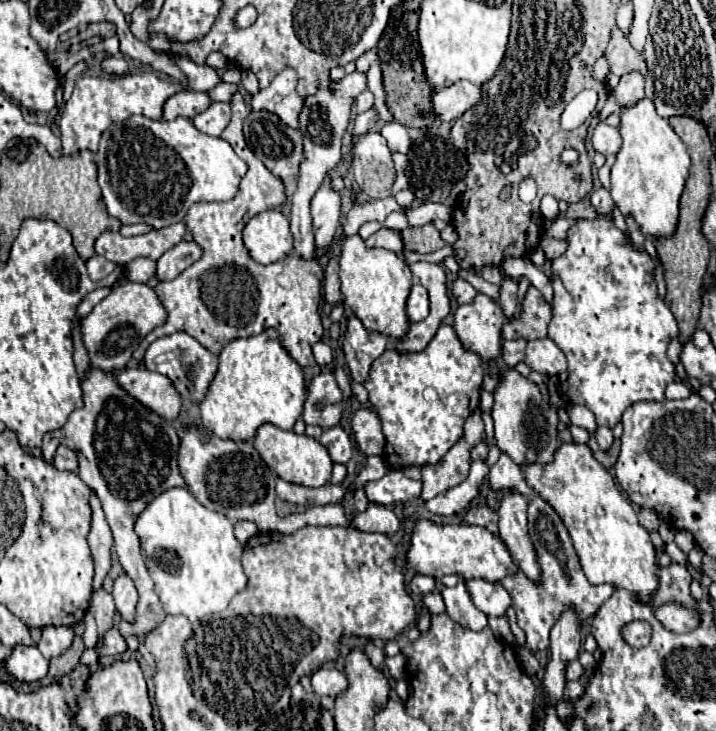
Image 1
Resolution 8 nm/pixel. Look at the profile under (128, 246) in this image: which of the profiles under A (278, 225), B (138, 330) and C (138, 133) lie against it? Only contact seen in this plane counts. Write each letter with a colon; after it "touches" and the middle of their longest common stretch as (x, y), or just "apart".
A: apart
B: apart
C: touches (168, 225)

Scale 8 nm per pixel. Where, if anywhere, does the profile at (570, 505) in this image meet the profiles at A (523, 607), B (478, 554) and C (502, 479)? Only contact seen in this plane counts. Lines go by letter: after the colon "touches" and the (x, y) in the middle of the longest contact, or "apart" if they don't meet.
A: touches (572, 543)
B: apart
C: touches (525, 479)

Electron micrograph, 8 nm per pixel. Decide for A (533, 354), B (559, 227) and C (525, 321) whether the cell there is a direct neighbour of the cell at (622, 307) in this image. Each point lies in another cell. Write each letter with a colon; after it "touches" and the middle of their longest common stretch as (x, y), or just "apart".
A: touches (562, 350)
B: touches (569, 227)
C: touches (550, 320)

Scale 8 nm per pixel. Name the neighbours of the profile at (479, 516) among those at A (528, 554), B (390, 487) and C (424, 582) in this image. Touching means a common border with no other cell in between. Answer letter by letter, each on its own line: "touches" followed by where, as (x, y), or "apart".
A: touches (498, 525)
B: apart
C: apart

